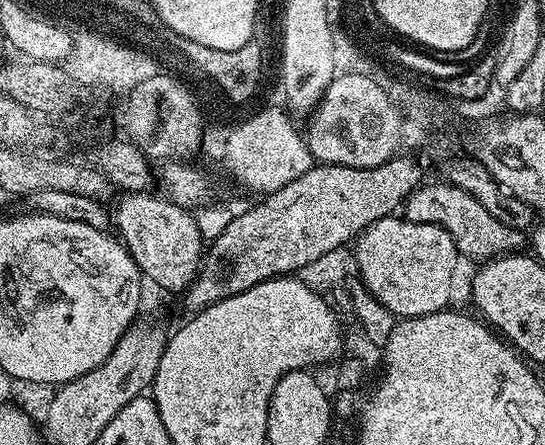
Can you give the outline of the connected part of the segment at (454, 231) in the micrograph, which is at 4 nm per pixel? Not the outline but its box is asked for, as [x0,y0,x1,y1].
[402,182,526,262]

